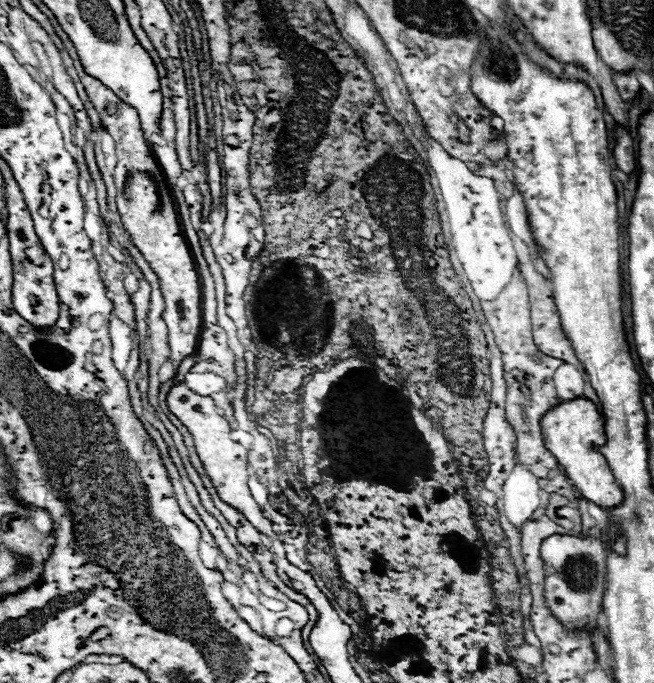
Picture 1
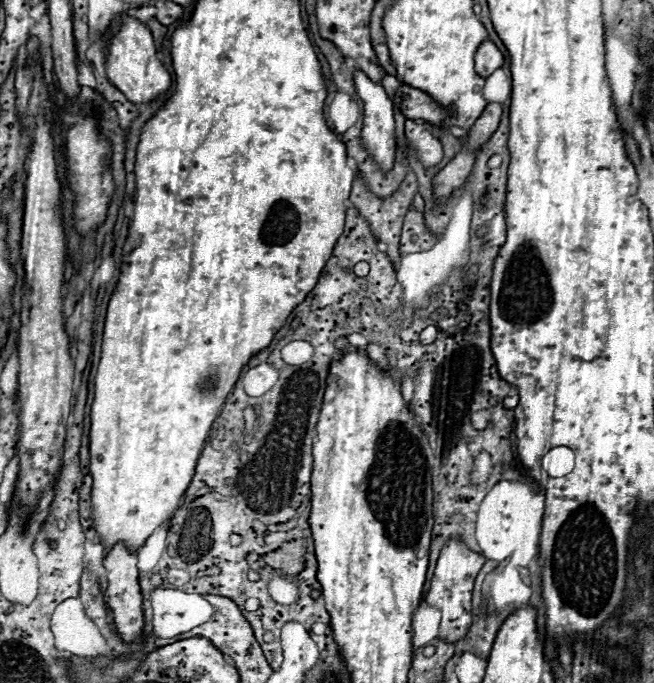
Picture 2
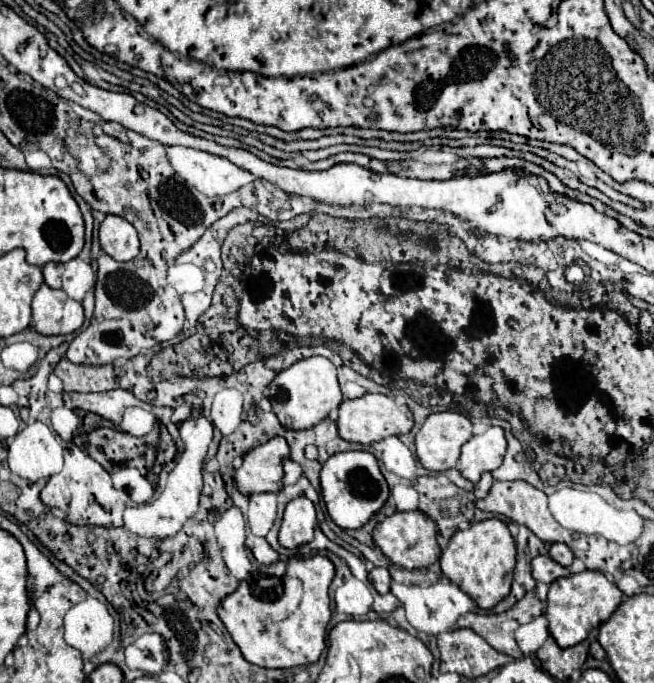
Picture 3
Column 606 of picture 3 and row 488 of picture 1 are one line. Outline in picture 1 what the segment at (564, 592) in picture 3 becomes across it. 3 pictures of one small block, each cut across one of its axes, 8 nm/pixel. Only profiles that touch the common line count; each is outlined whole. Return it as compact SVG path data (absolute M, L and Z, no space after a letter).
M582 396L582 398L558 402L554 408L550 408L542 416L540 426L542 426L542 436L544 436L546 448L556 456L558 464L566 470L566 476L574 482L574 486L578 486L578 490L582 492L582 496L586 500L590 500L602 508L612 508L612 506L620 504L622 492L620 492L618 484L614 482L614 476L612 476L612 470L610 470L606 458L600 452L600 448L606 442L604 418L592 400Z

